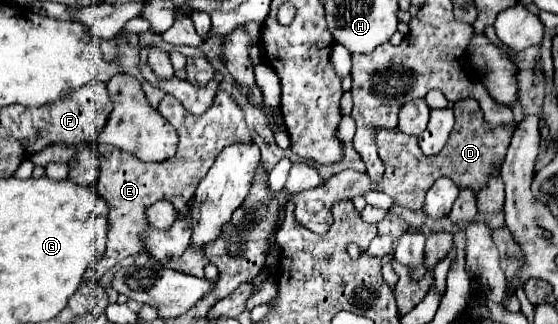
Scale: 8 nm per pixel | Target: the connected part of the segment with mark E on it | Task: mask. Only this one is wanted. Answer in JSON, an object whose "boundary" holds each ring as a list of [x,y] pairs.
{"boundary":[[[220,91],[212,103],[212,107],[204,115],[194,116],[187,112],[183,105],[172,95],[166,95],[158,107],[160,115],[178,131],[180,145],[174,159],[162,163],[144,163],[130,153],[124,153],[112,145],[98,145],[98,161],[100,161],[100,177],[96,183],[96,193],[108,201],[108,241],[104,257],[94,263],[92,271],[88,271],[94,279],[100,279],[110,267],[118,261],[126,259],[128,255],[142,253],[144,245],[140,233],[148,229],[146,223],[146,209],[156,201],[170,201],[176,211],[186,213],[190,199],[194,197],[196,185],[204,179],[212,163],[216,161],[218,153],[232,145],[232,143],[250,143],[252,137],[244,123],[244,113],[234,103],[230,95]]]}

